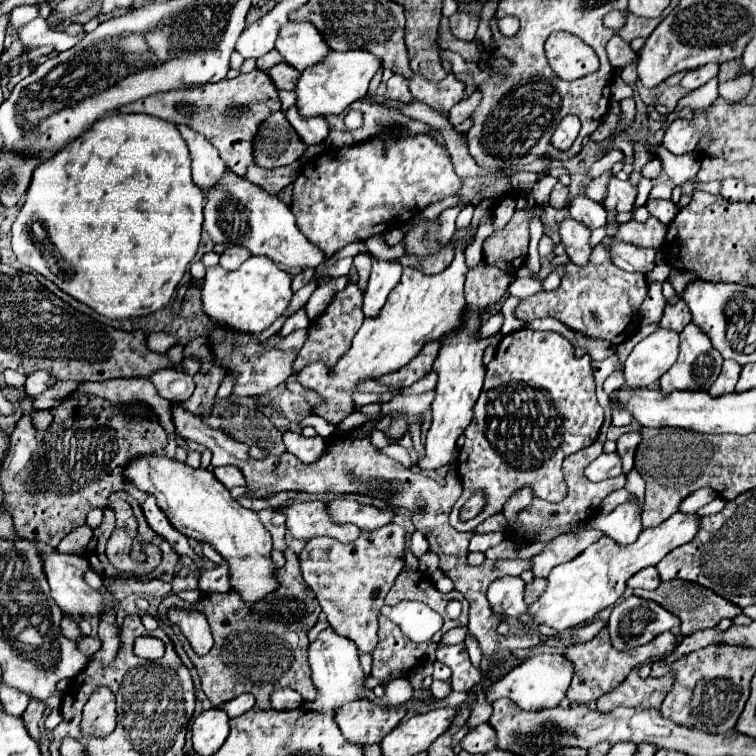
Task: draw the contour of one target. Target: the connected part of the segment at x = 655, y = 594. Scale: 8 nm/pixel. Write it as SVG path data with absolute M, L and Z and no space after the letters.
M673 579L669 583L661 583L657 589L653 591L645 591L645 589L635 589L633 591L637 597L641 599L651 599L655 603L659 603L661 607L665 607L669 613L677 615L681 619L681 635L691 635L697 629L705 629L705 627L713 627L717 625L723 617L735 617L739 615L743 609L729 603L725 597L713 593L711 589L705 589L703 585L697 583L689 583L689 581L681 581L681 579Z

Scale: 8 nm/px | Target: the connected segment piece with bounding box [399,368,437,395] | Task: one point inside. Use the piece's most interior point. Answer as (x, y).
(428, 383)

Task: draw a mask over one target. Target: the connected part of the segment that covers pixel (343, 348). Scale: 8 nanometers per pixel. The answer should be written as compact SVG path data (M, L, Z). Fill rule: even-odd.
M349 283L343 291L337 291L333 301L329 303L329 307L315 321L311 321L311 325L307 329L307 333L309 333L307 341L301 347L297 359L293 361L293 373L299 373L299 369L303 369L307 365L307 359L319 359L327 367L335 365L341 359L341 355L345 355L349 351L351 341L365 319L361 307L363 307L363 291L359 289L357 283Z

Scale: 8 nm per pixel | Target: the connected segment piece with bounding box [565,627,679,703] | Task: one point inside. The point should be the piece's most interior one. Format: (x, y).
(598, 667)

